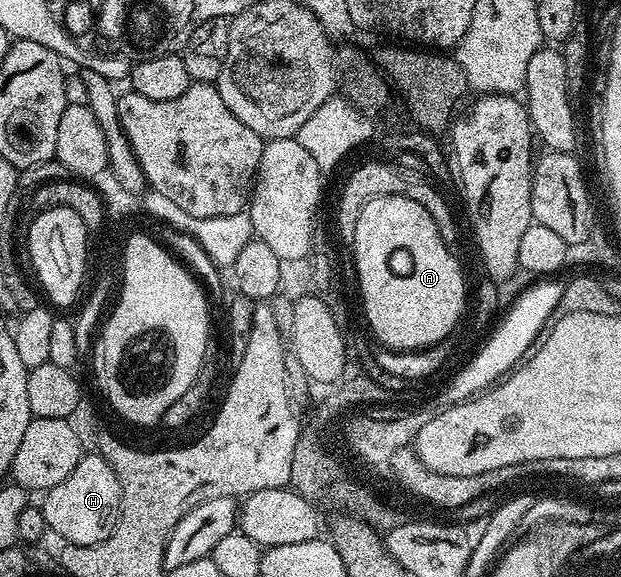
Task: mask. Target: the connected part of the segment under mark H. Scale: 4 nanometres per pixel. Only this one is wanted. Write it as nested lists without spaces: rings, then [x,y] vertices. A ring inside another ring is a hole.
[[[88,452],[79,460],[77,467],[69,471],[69,479],[61,479],[57,487],[46,490],[44,497],[47,498],[41,502],[41,508],[48,530],[64,537],[62,540],[68,545],[92,545],[104,541],[119,517],[122,490],[115,469],[109,467],[98,453]]]

